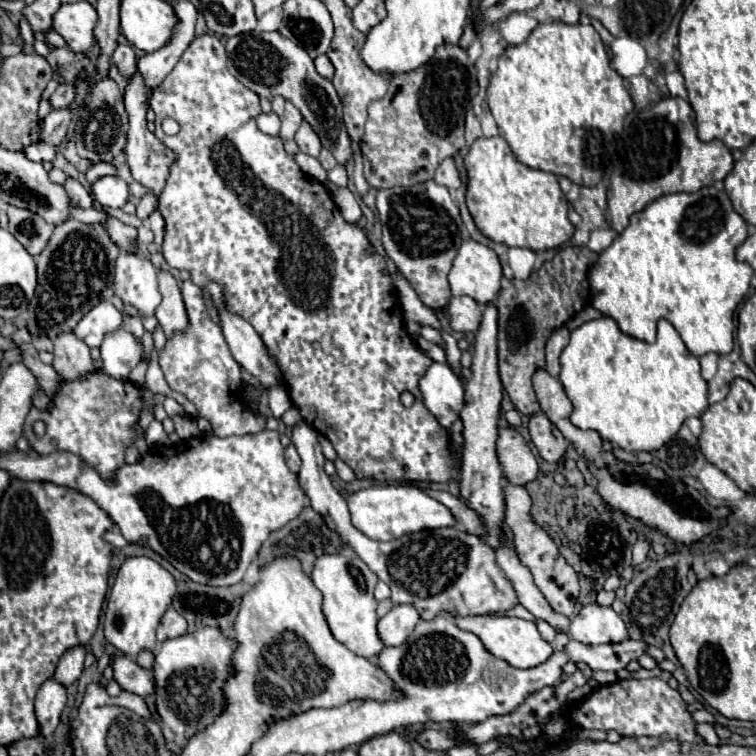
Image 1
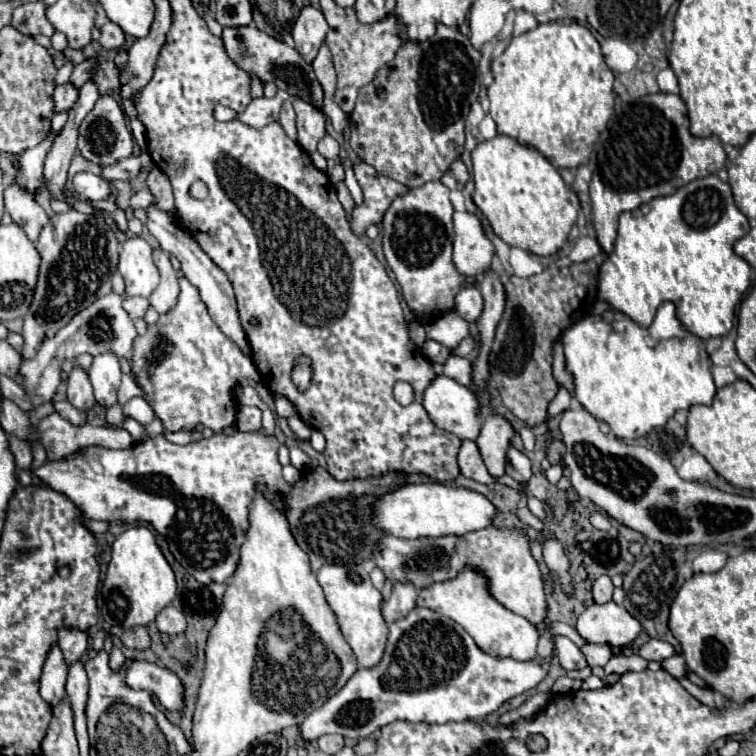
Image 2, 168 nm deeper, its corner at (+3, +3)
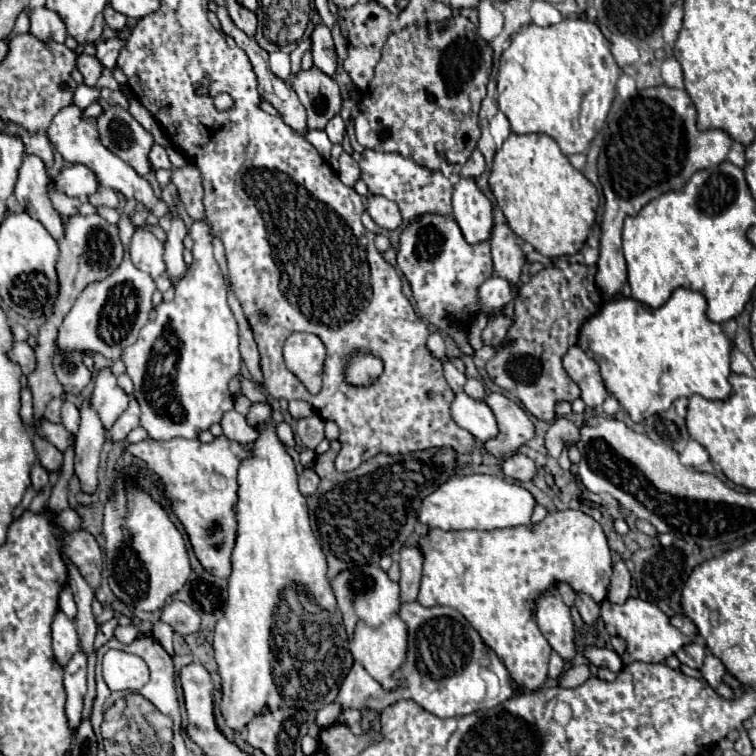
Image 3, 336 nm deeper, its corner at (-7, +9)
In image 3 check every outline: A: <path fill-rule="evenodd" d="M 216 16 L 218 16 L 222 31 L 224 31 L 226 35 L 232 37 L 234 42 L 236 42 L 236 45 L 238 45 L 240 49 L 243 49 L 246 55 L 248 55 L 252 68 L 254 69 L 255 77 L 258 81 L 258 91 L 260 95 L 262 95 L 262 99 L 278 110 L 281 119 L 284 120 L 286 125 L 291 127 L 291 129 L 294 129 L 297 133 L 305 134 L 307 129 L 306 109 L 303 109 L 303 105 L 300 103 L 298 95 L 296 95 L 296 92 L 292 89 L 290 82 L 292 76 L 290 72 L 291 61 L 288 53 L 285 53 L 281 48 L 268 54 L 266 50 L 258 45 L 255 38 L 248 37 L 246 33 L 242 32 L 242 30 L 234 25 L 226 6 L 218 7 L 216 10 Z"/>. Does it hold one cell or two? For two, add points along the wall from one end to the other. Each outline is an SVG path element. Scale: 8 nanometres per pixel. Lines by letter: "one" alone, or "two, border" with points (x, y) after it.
A: two, border (269, 54), (270, 69), (283, 80), (289, 80)

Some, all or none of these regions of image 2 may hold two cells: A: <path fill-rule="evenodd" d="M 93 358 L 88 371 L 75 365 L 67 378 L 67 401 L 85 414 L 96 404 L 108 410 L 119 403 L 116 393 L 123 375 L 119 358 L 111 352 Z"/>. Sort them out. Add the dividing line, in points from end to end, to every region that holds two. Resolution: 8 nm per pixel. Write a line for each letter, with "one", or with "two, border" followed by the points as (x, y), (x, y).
A: two, border (87, 371), (87, 378), (92, 387), (94, 400), (97, 403)

